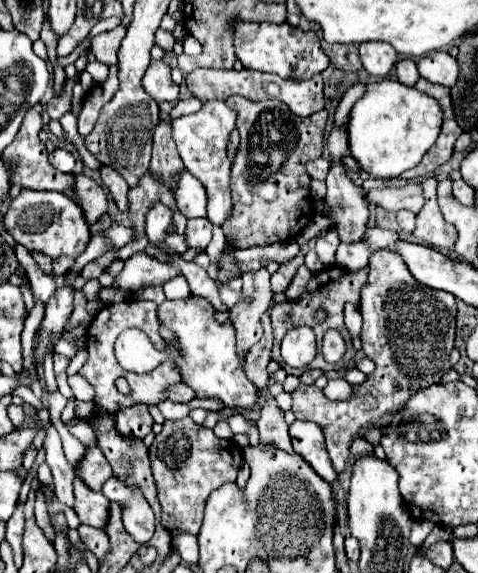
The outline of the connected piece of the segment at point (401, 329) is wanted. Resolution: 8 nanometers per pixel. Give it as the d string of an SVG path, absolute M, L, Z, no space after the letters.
M390 249L374 251L368 259L368 281L360 291L360 313L364 319L360 331L362 351L374 361L374 373L366 375L362 385L354 385L356 393L344 401L326 399L316 385L300 385L290 393L296 419L320 425L338 475L350 463L352 441L364 437L370 427L388 427L412 393L440 383L442 375L450 371L450 351L454 349L456 297L416 283L402 257Z

